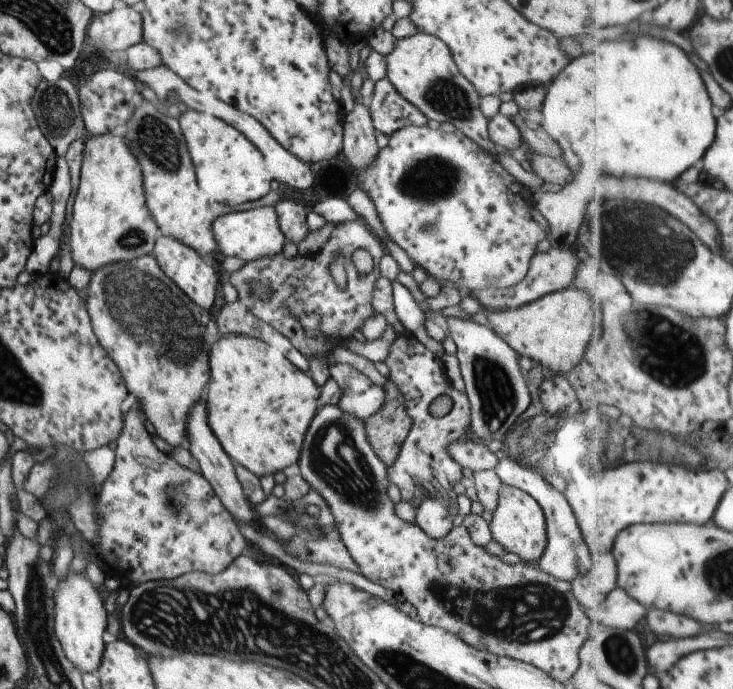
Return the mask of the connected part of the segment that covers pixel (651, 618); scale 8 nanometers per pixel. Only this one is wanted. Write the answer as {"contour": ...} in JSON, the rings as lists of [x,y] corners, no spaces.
{"contour":[[[651,610],[646,621],[657,636],[685,638],[685,636],[695,636],[695,634],[701,632],[701,624],[697,620],[681,616],[681,614],[675,614],[675,612]]]}

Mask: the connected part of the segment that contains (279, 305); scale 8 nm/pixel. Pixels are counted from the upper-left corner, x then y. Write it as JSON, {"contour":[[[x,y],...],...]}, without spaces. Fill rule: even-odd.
{"contour":[[[353,219],[338,224],[315,253],[284,258],[279,252],[272,257],[247,261],[240,270],[229,274],[228,281],[235,286],[237,300],[243,307],[253,312],[253,315],[255,310],[261,310],[265,314],[265,322],[278,330],[307,360],[321,359],[329,366],[325,356],[335,346],[341,347],[339,339],[353,337],[355,332],[359,332],[363,320],[375,314],[371,306],[372,292],[380,274],[378,264],[385,251],[383,244],[367,225],[361,219]],[[357,248],[367,250],[372,258],[372,270],[366,275],[359,274],[351,260],[351,254]],[[336,253],[348,265],[343,289],[335,286],[330,273],[330,263]],[[254,283],[262,283],[272,291],[272,295],[265,300],[256,297],[250,289]]]}

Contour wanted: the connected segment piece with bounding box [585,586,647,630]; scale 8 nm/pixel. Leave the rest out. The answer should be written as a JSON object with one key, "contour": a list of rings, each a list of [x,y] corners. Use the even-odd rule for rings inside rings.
{"contour":[[[615,587],[605,599],[603,606],[586,609],[591,623],[600,623],[616,629],[631,630],[635,628],[643,616],[647,616],[647,608],[637,602],[623,587]]]}

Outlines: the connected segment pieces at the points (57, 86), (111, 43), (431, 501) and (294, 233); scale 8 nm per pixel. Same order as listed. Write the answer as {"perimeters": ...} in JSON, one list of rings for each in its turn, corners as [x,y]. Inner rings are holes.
{"perimeters":[[[[60,78],[53,84],[42,80],[33,91],[31,110],[34,112],[36,123],[51,145],[53,152],[59,157],[63,156],[73,140],[82,138],[85,135],[85,127],[83,128],[84,124],[81,122],[82,116],[79,105],[78,93],[67,79]]],[[[125,4],[103,15],[93,16],[86,28],[86,39],[99,52],[125,50],[142,42],[142,18]]],[[[428,496],[415,505],[414,523],[427,536],[438,539],[450,531],[451,516],[446,508],[445,498]]],[[[282,200],[274,204],[277,222],[283,236],[289,242],[297,245],[309,234],[309,228],[305,225],[305,210],[301,203],[293,200]]]]}

